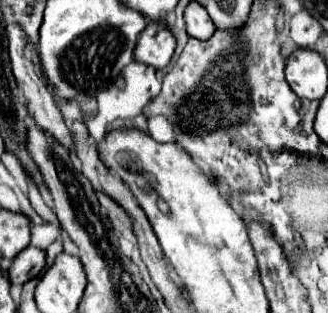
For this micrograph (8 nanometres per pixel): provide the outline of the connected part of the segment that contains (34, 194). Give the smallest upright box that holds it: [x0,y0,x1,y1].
[27,177,59,227]

